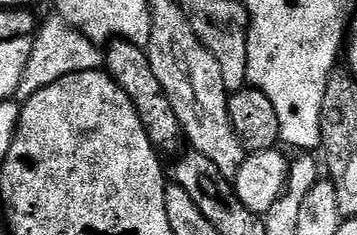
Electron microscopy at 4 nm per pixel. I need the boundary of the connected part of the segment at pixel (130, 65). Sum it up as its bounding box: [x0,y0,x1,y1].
[106,41,185,156]

